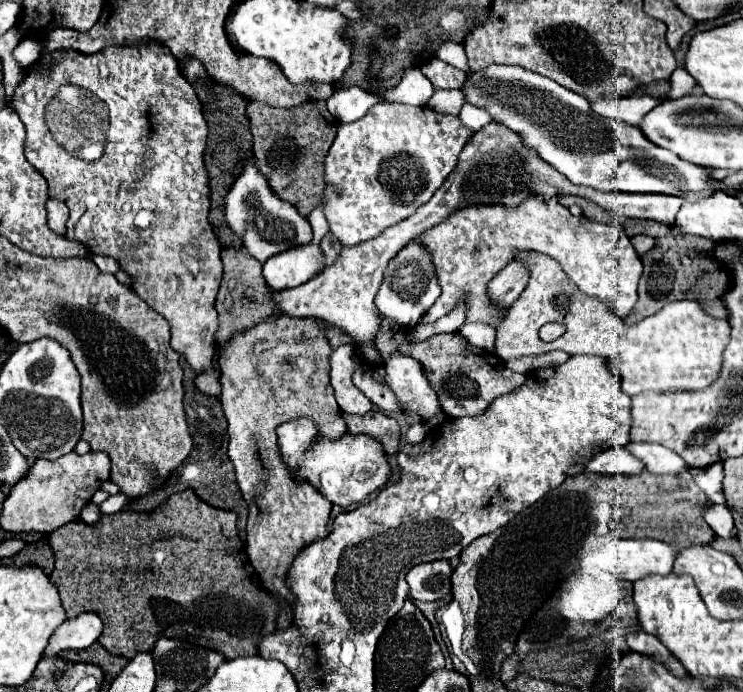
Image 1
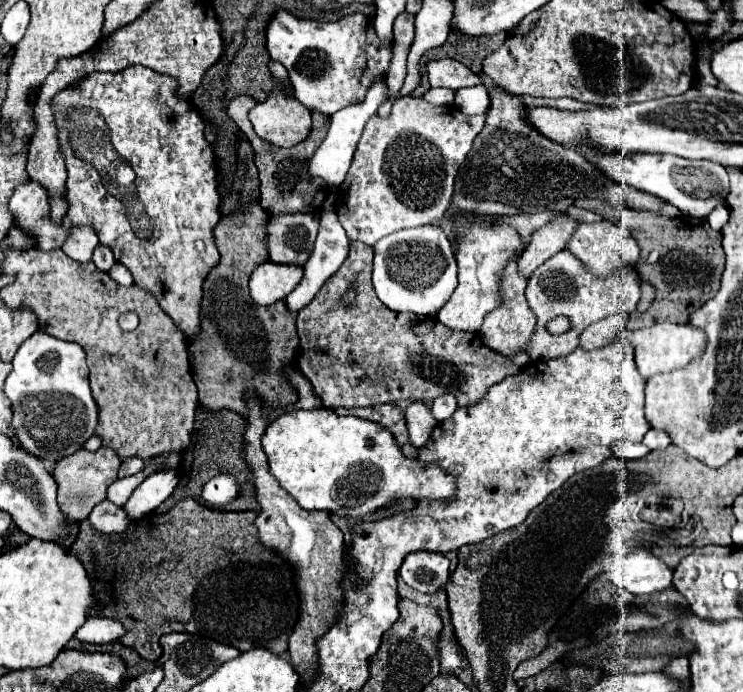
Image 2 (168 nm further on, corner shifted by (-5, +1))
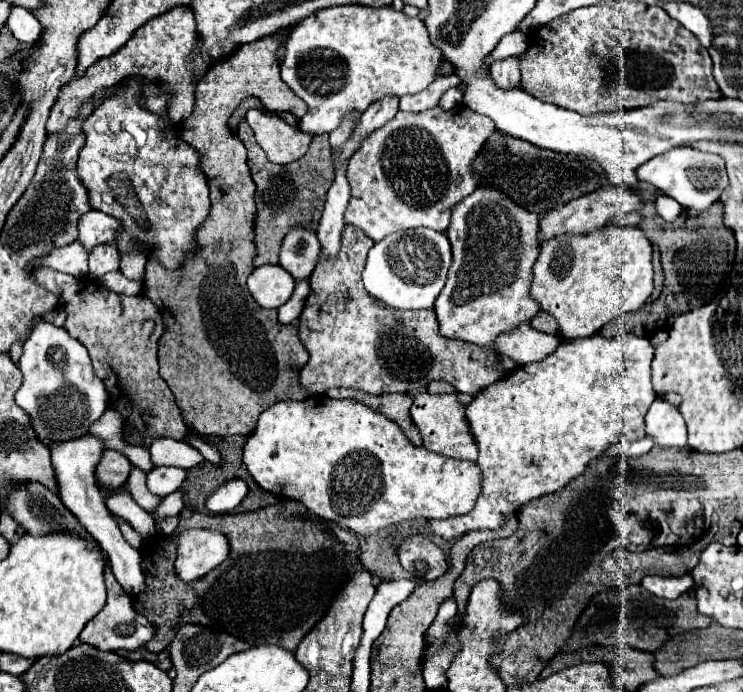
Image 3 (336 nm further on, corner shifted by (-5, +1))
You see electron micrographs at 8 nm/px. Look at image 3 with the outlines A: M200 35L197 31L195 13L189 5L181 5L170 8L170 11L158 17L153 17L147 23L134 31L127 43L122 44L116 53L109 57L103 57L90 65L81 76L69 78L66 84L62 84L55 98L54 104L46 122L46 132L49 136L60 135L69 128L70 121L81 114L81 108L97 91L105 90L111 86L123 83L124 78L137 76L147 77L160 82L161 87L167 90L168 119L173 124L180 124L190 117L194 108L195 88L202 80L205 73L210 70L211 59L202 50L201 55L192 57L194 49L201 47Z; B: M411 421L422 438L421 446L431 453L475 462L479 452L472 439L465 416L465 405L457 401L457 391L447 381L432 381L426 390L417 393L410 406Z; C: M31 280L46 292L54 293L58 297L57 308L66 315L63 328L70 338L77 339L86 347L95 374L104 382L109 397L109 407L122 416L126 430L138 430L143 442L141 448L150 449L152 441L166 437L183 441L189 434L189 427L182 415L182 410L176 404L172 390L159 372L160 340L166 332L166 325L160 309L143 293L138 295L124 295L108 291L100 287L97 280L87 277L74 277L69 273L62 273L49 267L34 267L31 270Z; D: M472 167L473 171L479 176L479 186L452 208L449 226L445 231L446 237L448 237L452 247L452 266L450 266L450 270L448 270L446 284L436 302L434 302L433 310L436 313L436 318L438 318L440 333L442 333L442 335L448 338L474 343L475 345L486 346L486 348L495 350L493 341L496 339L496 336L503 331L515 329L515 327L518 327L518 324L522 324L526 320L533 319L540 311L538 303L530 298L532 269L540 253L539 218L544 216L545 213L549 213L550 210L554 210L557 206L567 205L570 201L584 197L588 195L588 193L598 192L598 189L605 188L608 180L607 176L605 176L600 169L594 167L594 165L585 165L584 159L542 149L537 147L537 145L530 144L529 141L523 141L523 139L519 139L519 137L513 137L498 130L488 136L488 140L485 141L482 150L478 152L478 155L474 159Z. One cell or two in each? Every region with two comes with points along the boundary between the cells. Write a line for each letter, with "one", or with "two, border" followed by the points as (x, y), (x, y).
A: one
B: two, border (426, 391), (432, 394), (443, 392), (454, 392), (456, 394)
C: one
D: two, border (478, 187), (493, 187), (497, 191), (502, 191), (515, 204), (534, 212), (539, 217)

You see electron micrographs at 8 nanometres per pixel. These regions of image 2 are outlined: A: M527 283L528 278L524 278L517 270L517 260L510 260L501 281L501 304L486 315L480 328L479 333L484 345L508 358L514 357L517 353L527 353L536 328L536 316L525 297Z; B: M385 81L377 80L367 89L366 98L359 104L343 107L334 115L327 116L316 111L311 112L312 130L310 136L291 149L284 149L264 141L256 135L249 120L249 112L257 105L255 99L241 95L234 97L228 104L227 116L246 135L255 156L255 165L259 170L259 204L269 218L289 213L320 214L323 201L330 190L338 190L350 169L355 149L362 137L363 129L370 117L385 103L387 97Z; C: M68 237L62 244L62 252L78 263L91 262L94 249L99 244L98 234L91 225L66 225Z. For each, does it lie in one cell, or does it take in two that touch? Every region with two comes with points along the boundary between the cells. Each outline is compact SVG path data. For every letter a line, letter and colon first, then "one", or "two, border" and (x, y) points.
A: one
B: two, border (329, 117), (327, 132), (313, 152), (307, 170), (313, 176), (320, 177), (330, 189)
C: one

